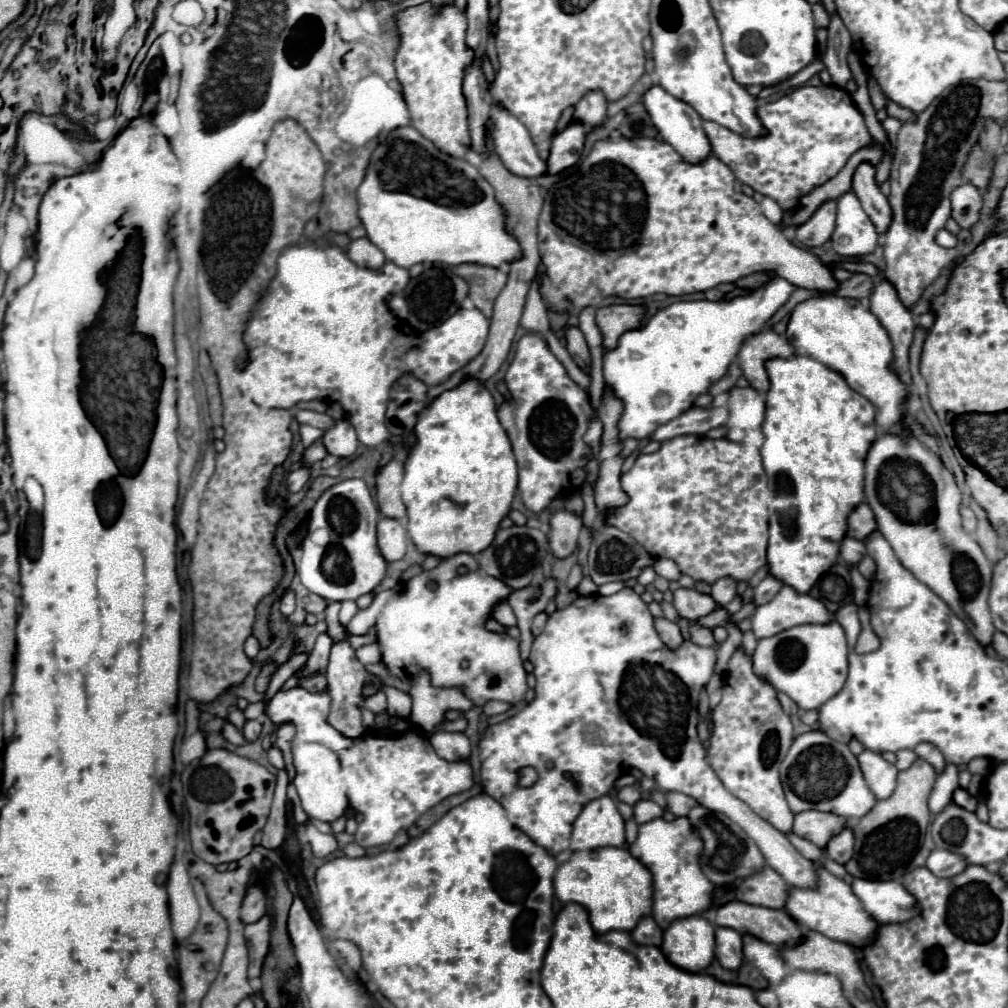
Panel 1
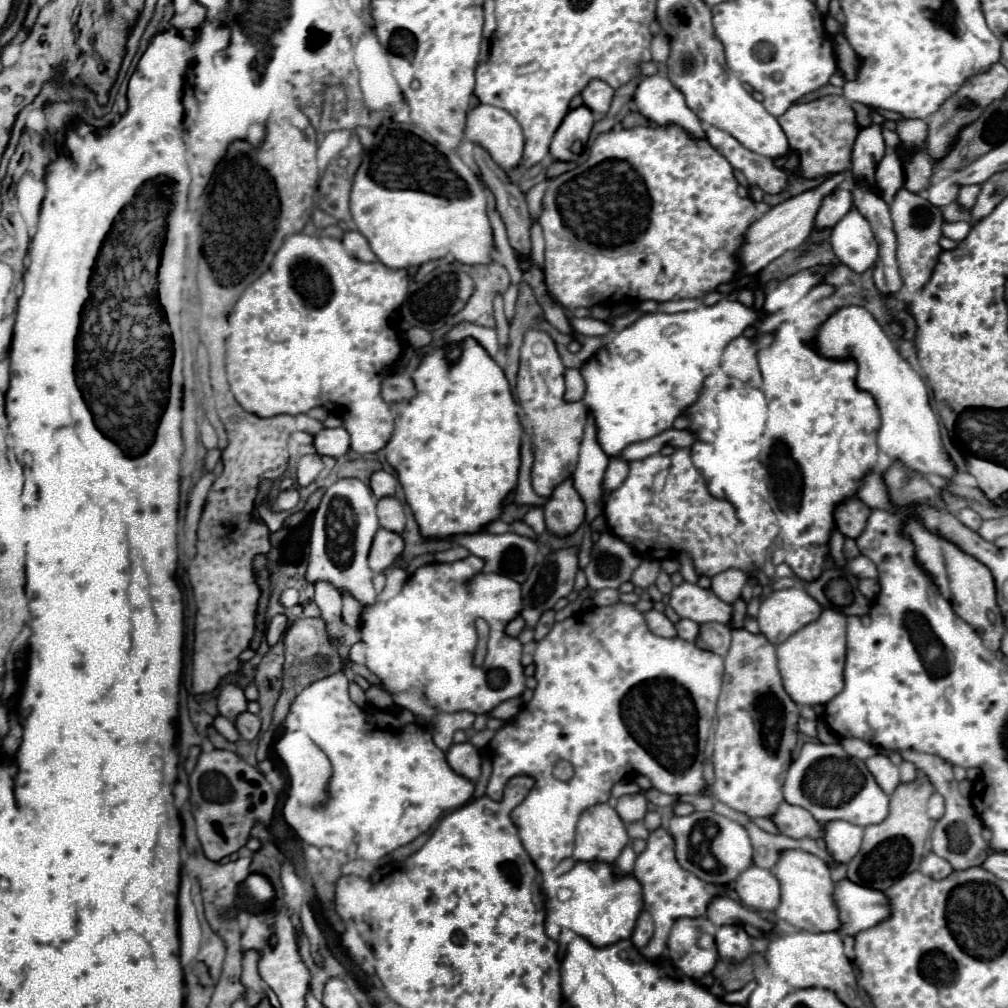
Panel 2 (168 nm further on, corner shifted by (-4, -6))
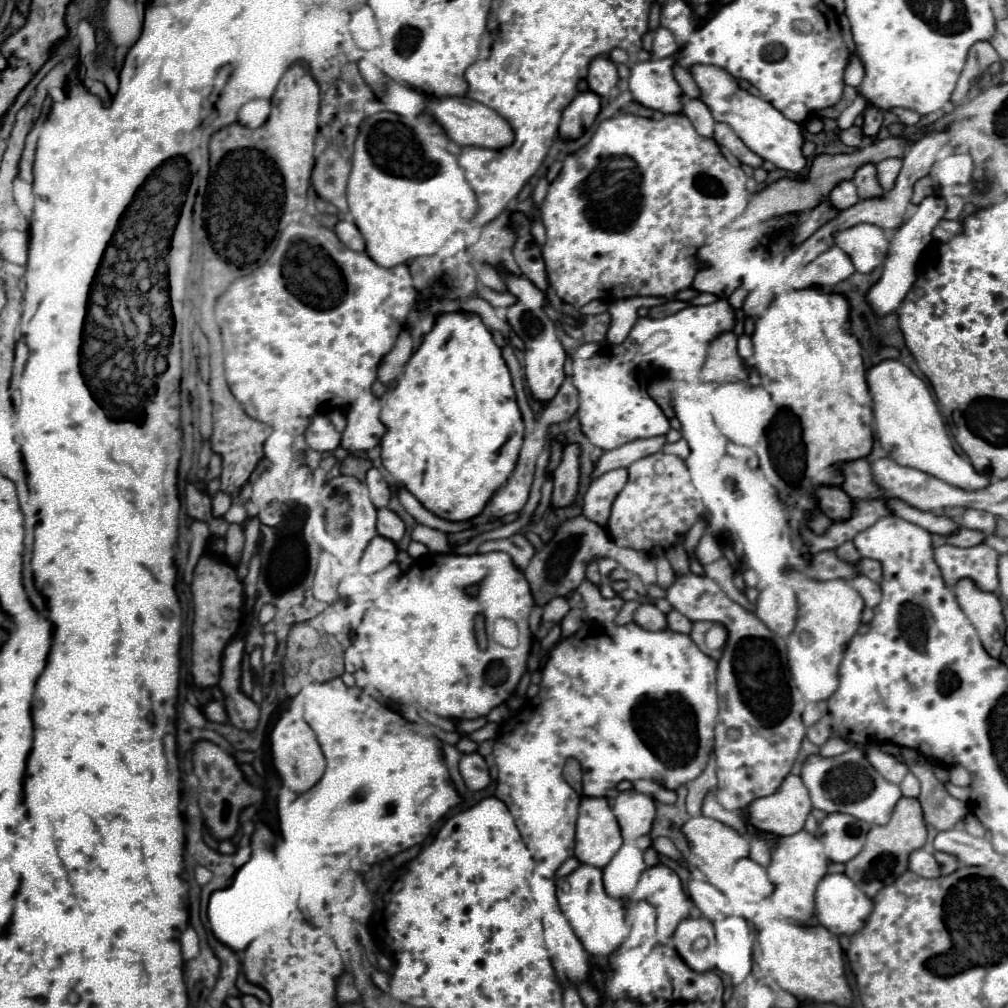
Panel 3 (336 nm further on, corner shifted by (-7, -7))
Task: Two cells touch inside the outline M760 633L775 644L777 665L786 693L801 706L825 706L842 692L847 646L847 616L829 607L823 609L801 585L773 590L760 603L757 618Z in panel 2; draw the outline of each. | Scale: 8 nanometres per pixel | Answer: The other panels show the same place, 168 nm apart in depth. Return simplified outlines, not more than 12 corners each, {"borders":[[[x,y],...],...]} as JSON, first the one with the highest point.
{"borders":[[[801,585],[760,603],[760,633],[775,647],[822,607]],[[829,607],[776,647],[786,693],[842,692],[847,616]]]}

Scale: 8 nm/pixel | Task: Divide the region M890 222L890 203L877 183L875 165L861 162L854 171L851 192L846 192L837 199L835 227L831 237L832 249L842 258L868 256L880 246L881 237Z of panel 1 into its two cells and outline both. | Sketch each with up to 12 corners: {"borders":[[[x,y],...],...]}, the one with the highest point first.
{"borders":[[[875,165],[856,167],[856,194],[882,237],[891,222],[891,207],[877,183]],[[854,192],[837,199],[832,249],[863,258],[881,237]]]}

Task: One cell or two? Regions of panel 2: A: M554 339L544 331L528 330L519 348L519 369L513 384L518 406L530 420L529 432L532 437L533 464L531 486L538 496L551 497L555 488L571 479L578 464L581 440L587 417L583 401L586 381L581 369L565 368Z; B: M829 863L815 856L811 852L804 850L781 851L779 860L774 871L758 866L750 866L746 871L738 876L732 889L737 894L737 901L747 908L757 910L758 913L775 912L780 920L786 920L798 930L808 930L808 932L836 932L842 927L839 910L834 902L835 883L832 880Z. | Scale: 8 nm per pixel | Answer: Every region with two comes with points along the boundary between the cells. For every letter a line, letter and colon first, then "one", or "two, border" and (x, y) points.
A: two, border (567, 369), (564, 372), (564, 396), (568, 400), (582, 400)
B: two, border (773, 871), (778, 880), (780, 891), (779, 903), (775, 911)

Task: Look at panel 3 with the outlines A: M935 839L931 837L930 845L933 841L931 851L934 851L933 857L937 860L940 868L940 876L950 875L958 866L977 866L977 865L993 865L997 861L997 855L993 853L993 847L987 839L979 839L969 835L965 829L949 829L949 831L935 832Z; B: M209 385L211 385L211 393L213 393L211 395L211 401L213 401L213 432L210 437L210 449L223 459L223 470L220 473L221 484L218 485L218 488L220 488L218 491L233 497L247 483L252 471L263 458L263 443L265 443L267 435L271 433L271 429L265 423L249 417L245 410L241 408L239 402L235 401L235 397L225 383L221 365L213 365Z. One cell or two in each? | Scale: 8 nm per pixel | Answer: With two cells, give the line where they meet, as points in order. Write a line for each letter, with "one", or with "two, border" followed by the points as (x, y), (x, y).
A: two, border (934, 852), (947, 852), (958, 865)
B: one

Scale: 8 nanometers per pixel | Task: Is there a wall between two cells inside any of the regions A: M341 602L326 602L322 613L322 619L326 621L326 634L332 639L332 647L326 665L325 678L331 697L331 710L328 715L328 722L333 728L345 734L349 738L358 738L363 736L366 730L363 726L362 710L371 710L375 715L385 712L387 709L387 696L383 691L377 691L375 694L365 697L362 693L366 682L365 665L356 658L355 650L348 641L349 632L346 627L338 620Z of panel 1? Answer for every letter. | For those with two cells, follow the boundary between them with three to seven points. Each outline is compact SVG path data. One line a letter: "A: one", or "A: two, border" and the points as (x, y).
A: one

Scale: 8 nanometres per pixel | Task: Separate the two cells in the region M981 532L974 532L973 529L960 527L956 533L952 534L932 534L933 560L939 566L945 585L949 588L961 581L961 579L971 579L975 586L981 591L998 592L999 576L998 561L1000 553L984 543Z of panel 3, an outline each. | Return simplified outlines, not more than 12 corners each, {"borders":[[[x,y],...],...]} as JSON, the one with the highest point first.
{"borders":[[[960,527],[952,534],[932,534],[932,547],[973,547],[984,542],[981,532]],[[984,542],[933,551],[947,587],[998,592],[1000,553]]]}

